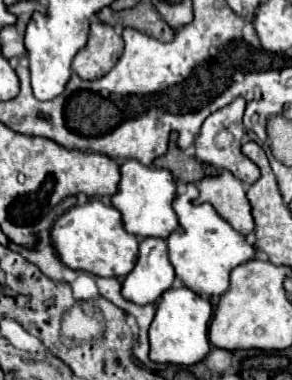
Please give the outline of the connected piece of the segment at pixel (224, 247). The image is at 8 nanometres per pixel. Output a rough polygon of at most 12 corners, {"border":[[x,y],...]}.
{"border":[[190,183],[167,237],[177,279],[223,295],[255,247]]}

